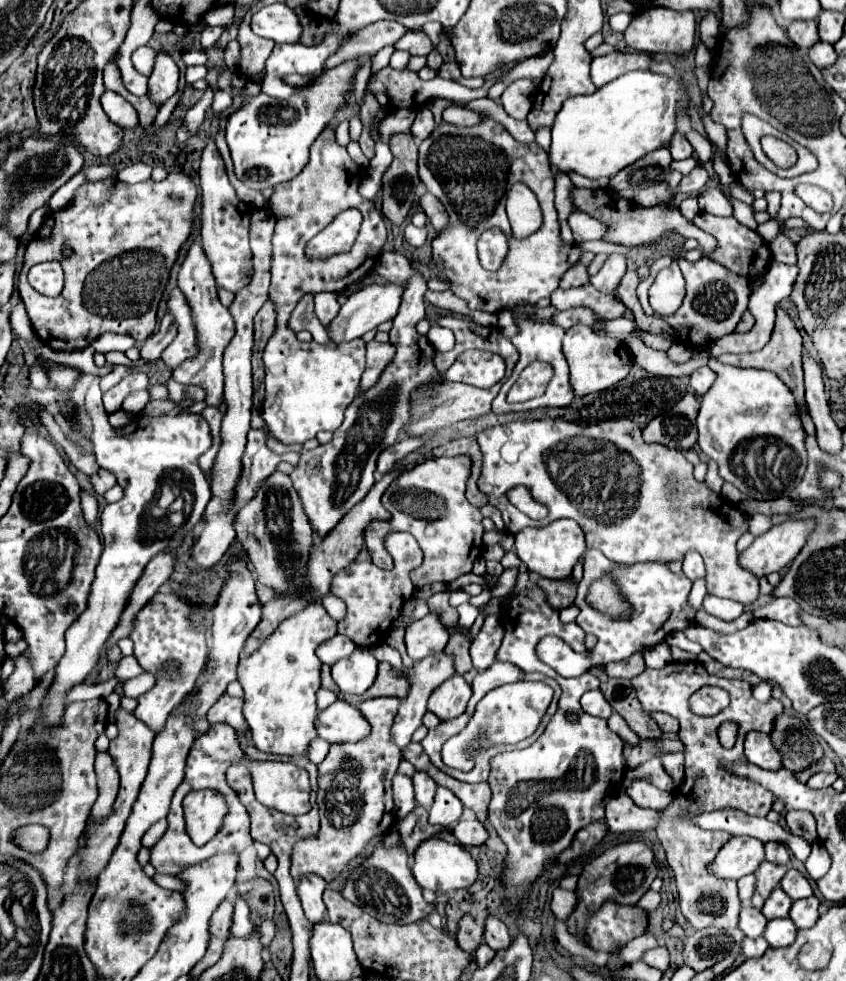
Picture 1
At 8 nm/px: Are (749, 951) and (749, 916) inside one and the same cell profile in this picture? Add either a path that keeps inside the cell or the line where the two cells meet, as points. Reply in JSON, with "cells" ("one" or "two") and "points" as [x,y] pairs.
{"cells":"two","points":[[745,936],[751,937],[752,939],[763,936]]}

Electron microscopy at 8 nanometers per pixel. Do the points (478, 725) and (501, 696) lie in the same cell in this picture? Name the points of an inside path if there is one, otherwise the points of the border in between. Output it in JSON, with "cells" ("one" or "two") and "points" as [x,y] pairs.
{"cells":"one","points":[[480,718]]}

